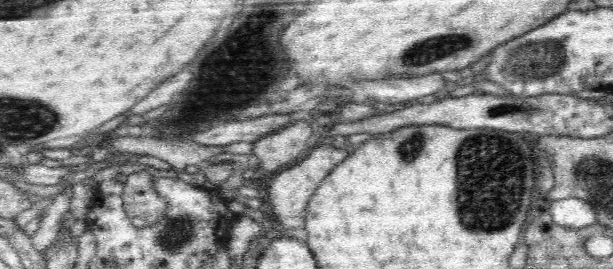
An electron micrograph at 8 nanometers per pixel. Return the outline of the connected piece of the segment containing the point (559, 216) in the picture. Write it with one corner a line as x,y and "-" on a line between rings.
567,198
551,202
548,211
559,226
583,228
592,225
597,227
597,216
591,203
581,198

